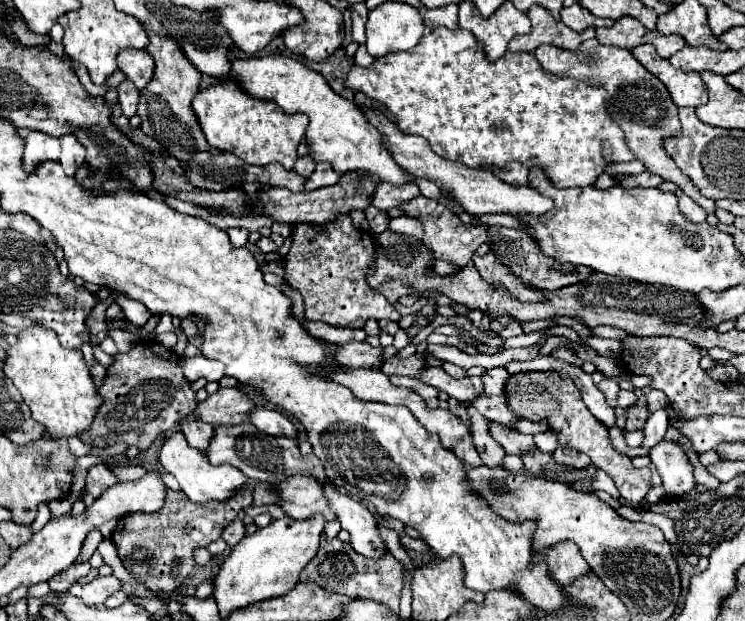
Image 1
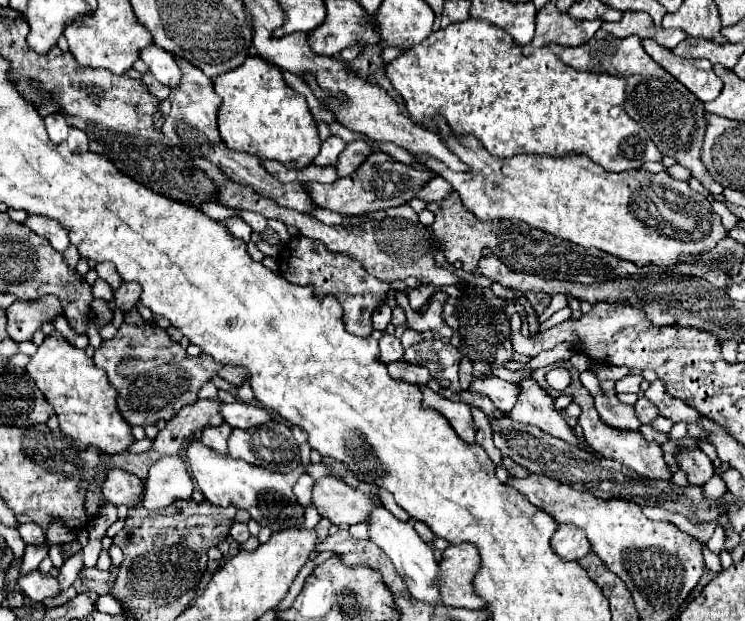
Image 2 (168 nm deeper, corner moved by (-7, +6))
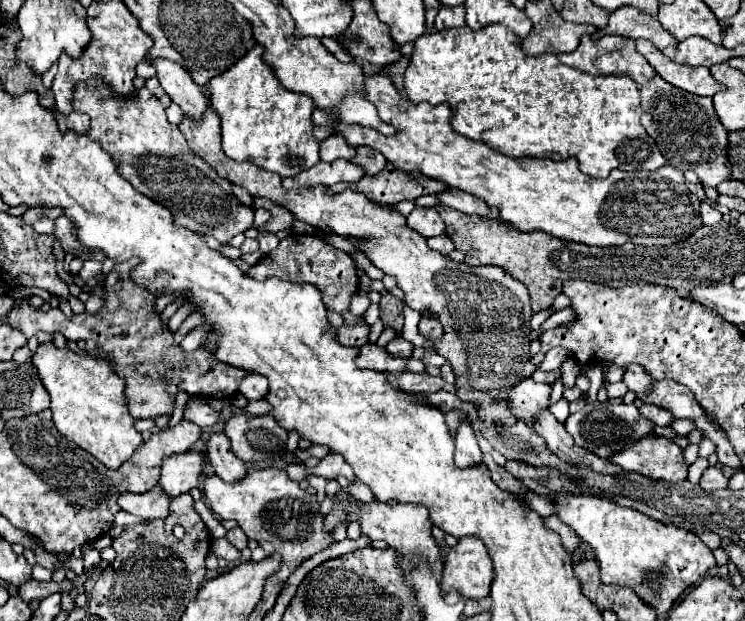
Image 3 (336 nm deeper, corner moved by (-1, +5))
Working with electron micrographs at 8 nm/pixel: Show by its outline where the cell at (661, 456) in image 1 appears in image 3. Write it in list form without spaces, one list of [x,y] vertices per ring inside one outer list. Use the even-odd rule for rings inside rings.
[[[707,468],[701,478],[701,488],[709,490],[709,492],[727,488],[727,484],[729,484],[729,478],[723,474],[721,468]]]

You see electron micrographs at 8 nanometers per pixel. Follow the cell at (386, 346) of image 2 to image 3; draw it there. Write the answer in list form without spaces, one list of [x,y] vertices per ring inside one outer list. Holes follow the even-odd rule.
[[[401,336],[393,338],[387,346],[387,350],[393,354],[393,356],[399,356],[399,358],[411,358],[411,352],[413,352],[413,344],[403,340]]]

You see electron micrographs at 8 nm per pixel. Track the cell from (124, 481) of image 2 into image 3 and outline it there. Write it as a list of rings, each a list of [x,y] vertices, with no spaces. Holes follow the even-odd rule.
[[[157,484],[153,490],[145,494],[121,494],[117,502],[121,510],[153,520],[153,518],[165,518],[169,514],[171,498],[165,494],[161,484]]]

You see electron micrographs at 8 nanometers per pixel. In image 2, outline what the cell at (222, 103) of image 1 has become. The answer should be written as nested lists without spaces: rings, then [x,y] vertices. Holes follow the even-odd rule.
[[[247,57],[239,69],[219,75],[213,85],[221,97],[217,111],[219,135],[229,149],[245,151],[261,159],[277,159],[285,167],[303,169],[311,165],[321,147],[315,119],[305,97],[287,87],[275,65],[265,63],[261,57]]]

